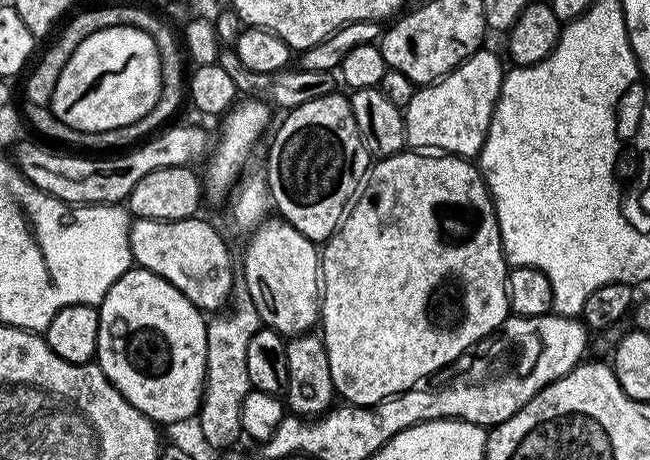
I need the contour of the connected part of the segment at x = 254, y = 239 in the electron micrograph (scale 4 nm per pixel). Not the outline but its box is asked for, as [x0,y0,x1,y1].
[242,218,320,338]

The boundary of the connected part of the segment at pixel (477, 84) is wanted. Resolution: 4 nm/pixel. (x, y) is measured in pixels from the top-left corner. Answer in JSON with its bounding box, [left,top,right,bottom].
[402,50,506,158]

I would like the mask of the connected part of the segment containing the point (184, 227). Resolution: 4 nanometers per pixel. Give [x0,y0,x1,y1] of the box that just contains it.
[130,218,234,314]

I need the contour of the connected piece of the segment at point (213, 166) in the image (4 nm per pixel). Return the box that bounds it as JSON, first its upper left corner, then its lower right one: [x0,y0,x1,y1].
[202,98,274,204]

